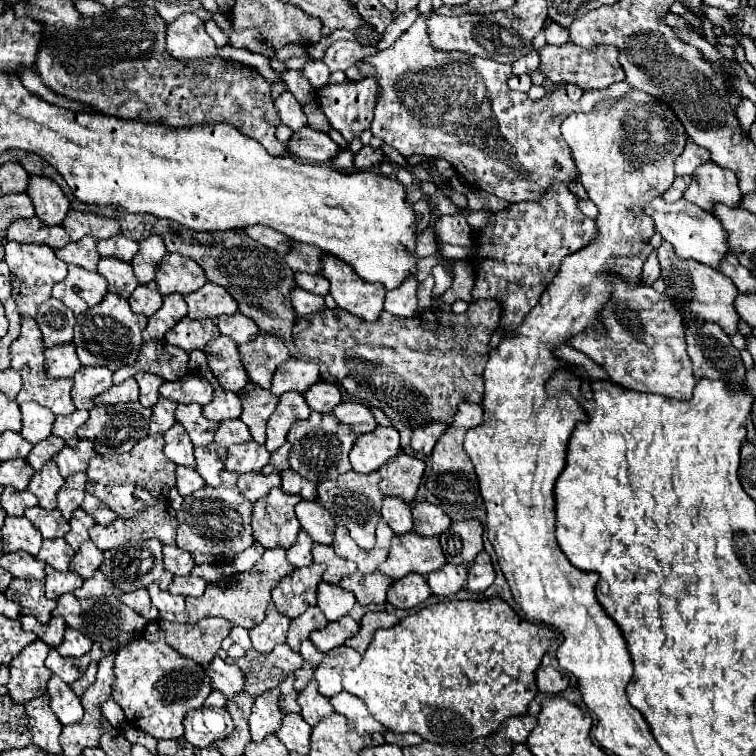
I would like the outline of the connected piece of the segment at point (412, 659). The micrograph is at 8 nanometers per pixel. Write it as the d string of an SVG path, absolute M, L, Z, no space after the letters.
M489 597L485 601L443 601L443 603L435 603L431 607L423 607L417 613L401 619L397 625L389 627L389 629L379 629L371 641L371 645L367 647L361 663L355 669L349 669L343 673L343 687L345 691L361 697L365 701L365 705L369 707L369 711L373 713L373 717L377 721L381 721L389 731L393 733L417 733L421 735L425 741L433 741L433 743L453 743L453 745L465 745L475 741L477 737L487 737L493 731L499 729L499 725L509 719L509 717L517 717L517 715L525 715L527 707L531 703L531 699L537 695L537 685L535 685L535 669L541 665L543 655L547 653L547 649L551 647L551 643L555 641L557 633L549 627L541 627L535 625L523 617L519 617L501 597Z

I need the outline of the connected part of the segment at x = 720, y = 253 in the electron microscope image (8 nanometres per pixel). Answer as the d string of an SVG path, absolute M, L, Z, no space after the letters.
M657 197L645 207L645 213L655 221L657 233L661 233L661 237L675 247L675 253L679 257L695 259L711 269L719 269L719 263L731 251L727 243L727 233L717 221L717 217L713 217L711 213L705 213L703 209L699 209L697 205L685 199L679 199L677 203L665 203L661 197Z

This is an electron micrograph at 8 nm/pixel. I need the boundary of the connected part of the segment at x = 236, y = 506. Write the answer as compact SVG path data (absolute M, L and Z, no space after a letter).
M221 471L219 487L201 487L183 499L177 511L177 545L191 553L195 563L229 563L241 551L253 545L251 533L251 501L245 499L237 487L237 473Z

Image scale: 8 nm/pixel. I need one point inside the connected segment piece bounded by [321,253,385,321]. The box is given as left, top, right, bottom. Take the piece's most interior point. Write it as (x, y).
(363, 299)

